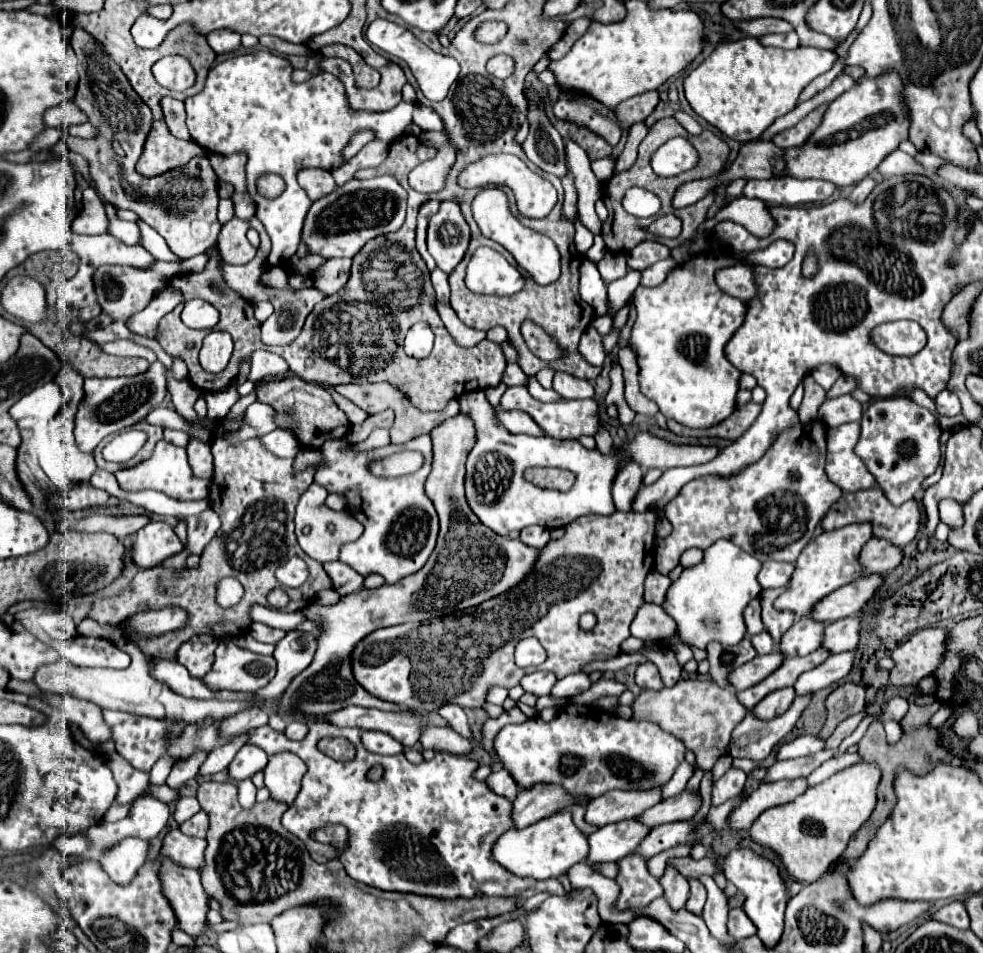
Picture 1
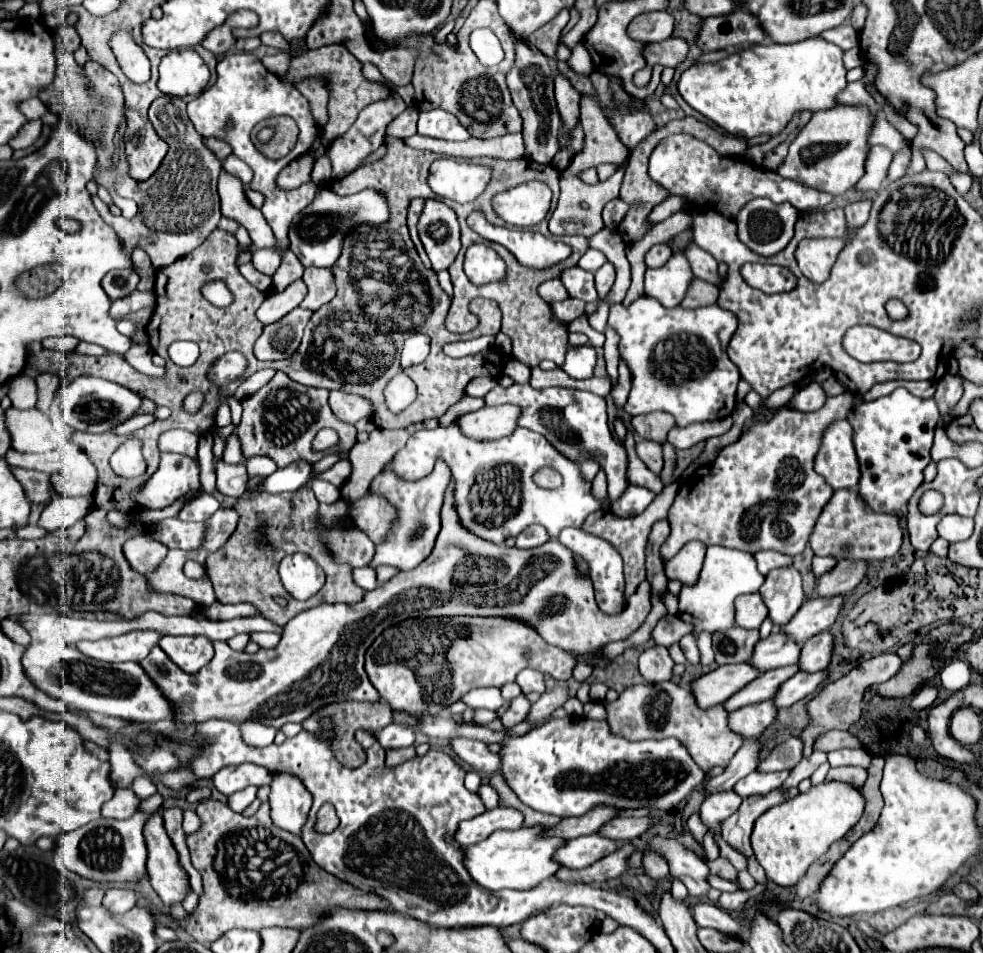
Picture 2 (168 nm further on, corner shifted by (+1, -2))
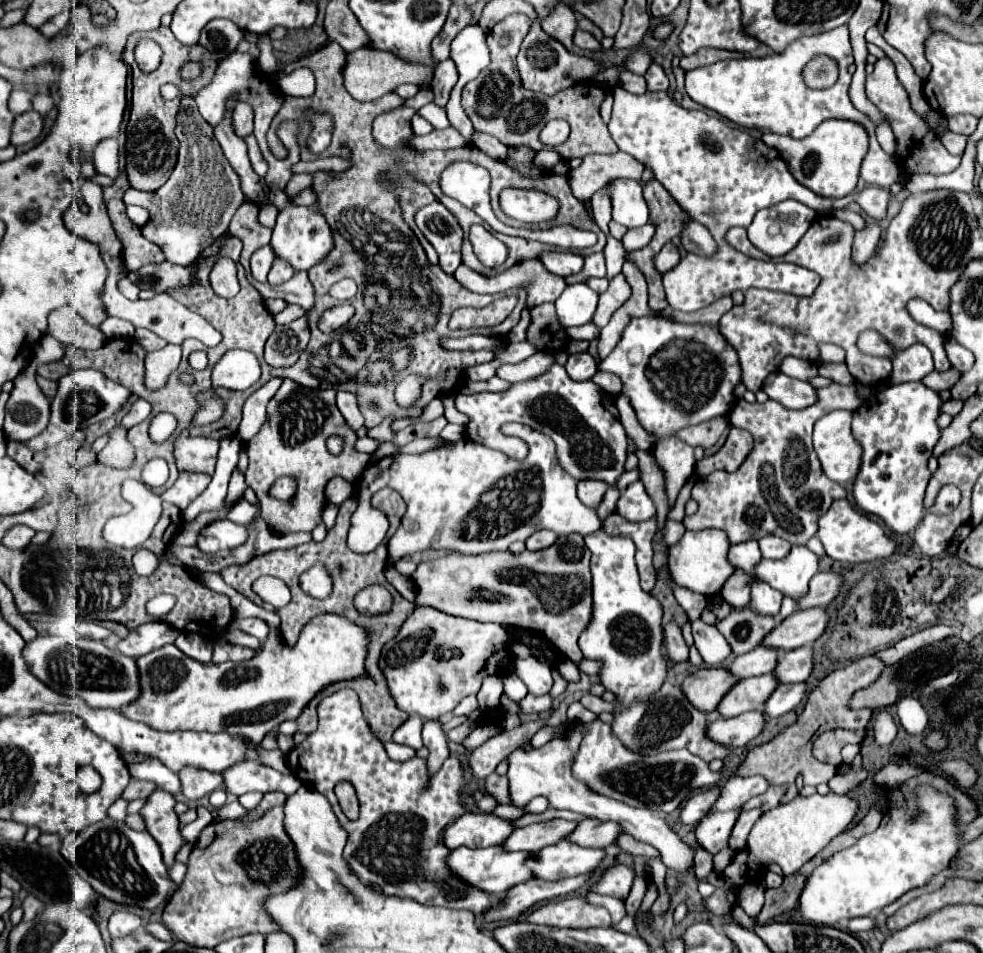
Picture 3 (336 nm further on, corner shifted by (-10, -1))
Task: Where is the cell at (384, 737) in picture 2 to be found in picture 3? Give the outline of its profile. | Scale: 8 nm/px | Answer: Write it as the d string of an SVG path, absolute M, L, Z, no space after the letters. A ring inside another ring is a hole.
M411 714L407 722L403 722L395 734L393 734L393 740L397 744L405 744L405 746L411 746L413 750L419 750L423 746L423 740L421 740L421 730L423 730L423 720L417 716L417 714Z

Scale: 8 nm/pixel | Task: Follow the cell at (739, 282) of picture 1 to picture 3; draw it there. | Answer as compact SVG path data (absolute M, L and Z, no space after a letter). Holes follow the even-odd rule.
M689 220L683 224L681 244L687 252L701 254L701 256L711 256L711 254L715 254L715 248L717 248L717 244L715 244L713 236L707 232L707 228L703 228L703 224L699 224L695 220Z

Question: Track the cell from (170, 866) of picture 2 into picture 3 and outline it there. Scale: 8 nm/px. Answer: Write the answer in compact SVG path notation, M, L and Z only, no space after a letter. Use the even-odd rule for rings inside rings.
M157 788L145 800L145 806L139 810L139 814L145 820L147 832L157 840L167 866L173 864L175 854L185 844L179 832L179 820L177 814L173 812L173 806L175 806L175 798L169 792Z

